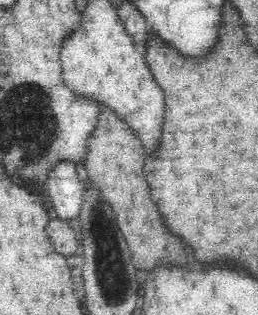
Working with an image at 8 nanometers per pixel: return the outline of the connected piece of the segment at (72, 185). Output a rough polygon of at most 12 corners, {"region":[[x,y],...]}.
{"region":[[71,161],[43,182],[57,218],[77,218],[84,186]]}

